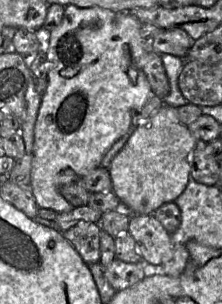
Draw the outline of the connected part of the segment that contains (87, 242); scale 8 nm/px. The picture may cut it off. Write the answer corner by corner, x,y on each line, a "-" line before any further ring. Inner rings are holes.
80,222
62,232
64,238
75,248
85,263
99,263
100,227
97,223

